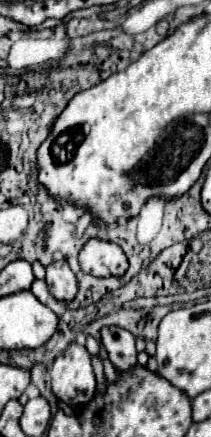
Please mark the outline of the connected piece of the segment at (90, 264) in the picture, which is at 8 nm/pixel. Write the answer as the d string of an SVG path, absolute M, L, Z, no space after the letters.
M92 237L84 243L78 255L78 261L84 273L96 275L96 277L122 275L128 269L124 251L116 243L98 239L98 237Z

